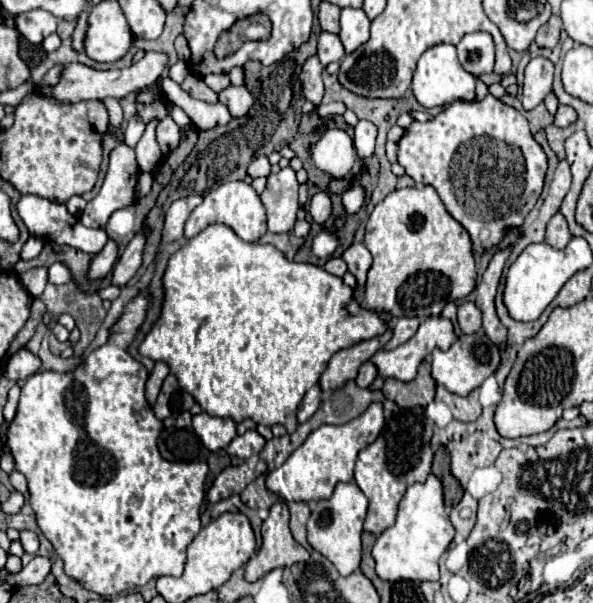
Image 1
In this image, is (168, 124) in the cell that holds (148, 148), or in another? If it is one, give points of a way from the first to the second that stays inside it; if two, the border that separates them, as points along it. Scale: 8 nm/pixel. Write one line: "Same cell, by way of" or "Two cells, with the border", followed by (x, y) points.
Two cells, with the border (158, 122), (155, 134), (157, 144), (159, 144), (159, 148), (161, 149), (161, 156), (164, 159)

